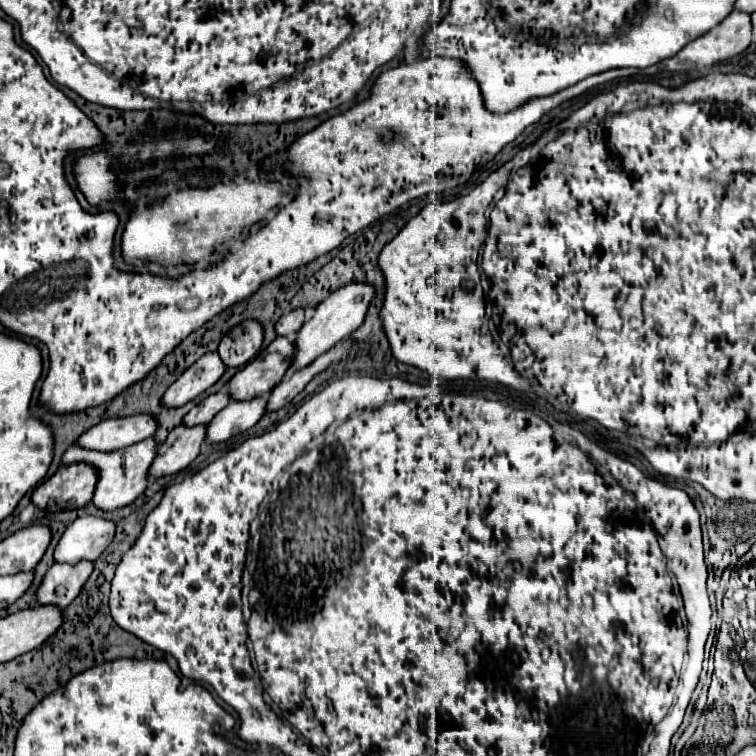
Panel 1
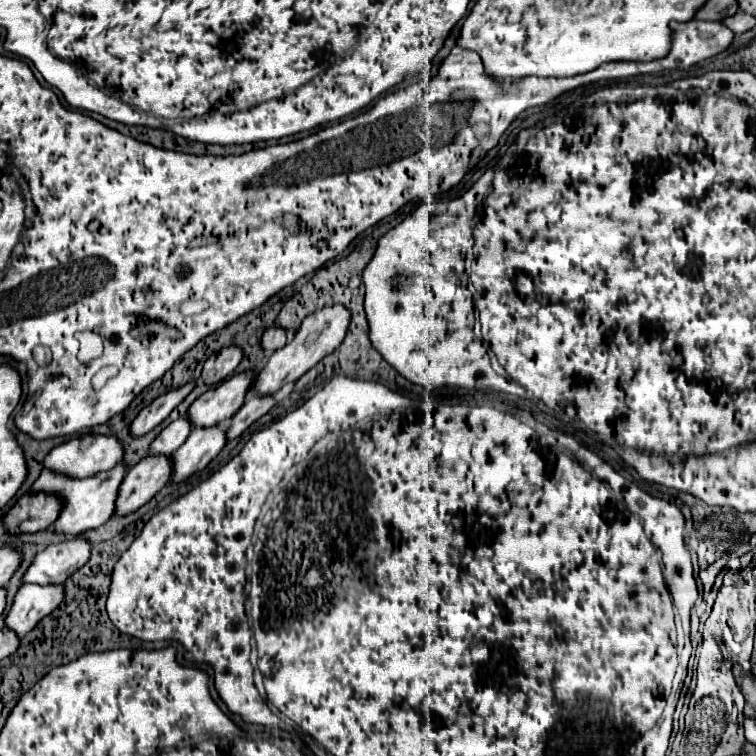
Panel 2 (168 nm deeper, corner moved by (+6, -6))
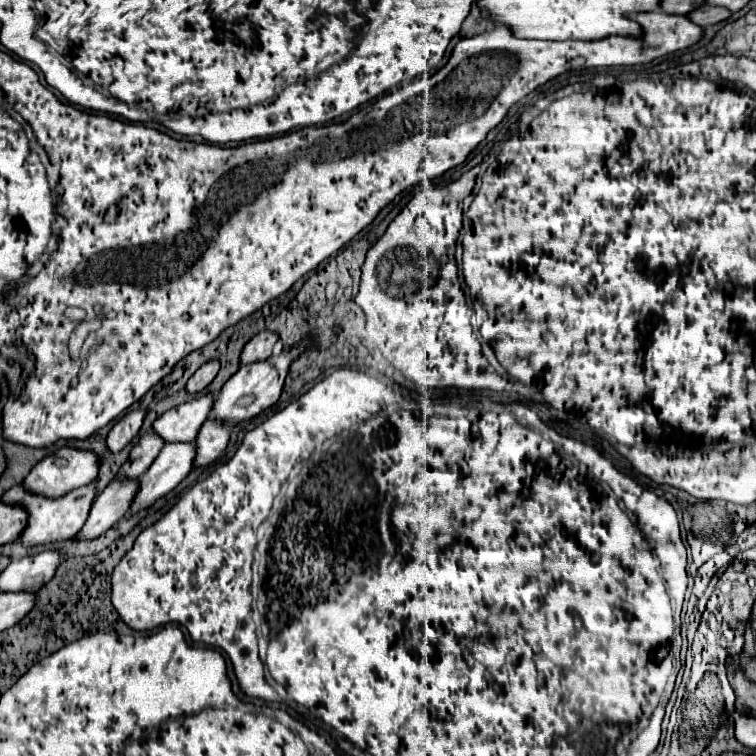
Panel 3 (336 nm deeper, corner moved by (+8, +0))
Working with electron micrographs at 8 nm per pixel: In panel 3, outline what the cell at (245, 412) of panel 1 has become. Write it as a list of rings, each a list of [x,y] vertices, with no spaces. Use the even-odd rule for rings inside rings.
[[[196,442],[164,444],[160,456],[152,462],[148,472],[140,478],[140,492],[134,498],[132,512],[148,508],[152,502],[174,490],[194,468]]]

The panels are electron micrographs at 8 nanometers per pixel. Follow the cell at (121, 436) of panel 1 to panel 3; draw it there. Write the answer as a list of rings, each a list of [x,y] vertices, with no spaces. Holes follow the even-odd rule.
[[[62,446],[54,454],[44,456],[26,476],[24,484],[42,496],[64,496],[98,476],[98,460],[100,456],[92,450]]]

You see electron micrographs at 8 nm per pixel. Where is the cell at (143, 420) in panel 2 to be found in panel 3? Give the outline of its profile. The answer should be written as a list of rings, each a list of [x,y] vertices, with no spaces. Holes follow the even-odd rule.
[[[132,410],[122,420],[118,420],[106,438],[108,448],[112,452],[120,452],[126,444],[130,444],[134,440],[134,436],[138,434],[138,430],[144,422],[144,416],[146,416],[146,410]]]

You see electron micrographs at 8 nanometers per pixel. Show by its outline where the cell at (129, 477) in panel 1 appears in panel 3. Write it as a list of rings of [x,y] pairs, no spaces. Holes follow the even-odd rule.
[[[90,482],[82,488],[76,488],[74,492],[68,492],[66,496],[60,498],[44,498],[34,492],[28,492],[22,484],[10,488],[2,500],[8,504],[22,504],[28,510],[28,526],[20,536],[20,542],[24,546],[36,546],[36,544],[50,544],[50,542],[60,542],[66,538],[74,538],[80,530],[82,524],[86,524],[86,516],[90,514],[90,504],[94,504],[96,498],[96,484]]]

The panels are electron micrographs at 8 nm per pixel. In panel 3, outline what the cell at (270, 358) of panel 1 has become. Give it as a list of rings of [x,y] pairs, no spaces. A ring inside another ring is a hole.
[[[208,392],[196,396],[190,402],[174,406],[166,414],[162,414],[152,428],[166,442],[190,442],[198,436],[198,428],[210,416],[212,406],[214,406],[214,394]]]

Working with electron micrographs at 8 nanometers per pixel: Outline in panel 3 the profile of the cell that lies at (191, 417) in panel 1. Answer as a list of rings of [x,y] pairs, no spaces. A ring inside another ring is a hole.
[[[148,432],[144,434],[138,444],[132,448],[128,462],[120,468],[120,472],[116,474],[116,478],[134,478],[138,480],[148,468],[150,464],[156,460],[158,452],[162,450],[164,440],[160,436],[156,436],[156,432]]]

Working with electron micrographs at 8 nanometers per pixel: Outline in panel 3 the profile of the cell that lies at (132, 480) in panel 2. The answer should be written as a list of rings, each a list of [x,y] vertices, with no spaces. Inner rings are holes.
[[[112,480],[94,500],[90,516],[76,538],[92,540],[112,528],[130,510],[134,492],[138,492],[138,480]]]

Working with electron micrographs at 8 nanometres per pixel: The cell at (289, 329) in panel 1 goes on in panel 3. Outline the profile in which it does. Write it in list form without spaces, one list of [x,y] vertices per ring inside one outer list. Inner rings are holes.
[[[264,330],[264,332],[256,334],[256,336],[244,346],[242,364],[250,364],[250,362],[256,362],[256,360],[266,360],[266,358],[270,358],[276,342],[278,342],[278,334],[276,334],[276,332]]]

